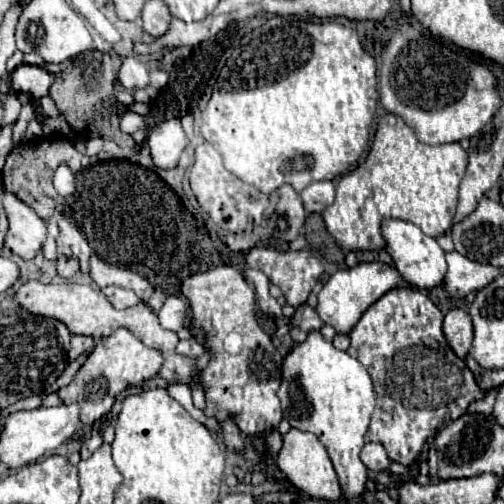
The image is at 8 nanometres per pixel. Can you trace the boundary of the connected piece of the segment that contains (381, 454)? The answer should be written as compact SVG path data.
M376 442L364 444L362 454L360 454L360 460L372 472L382 472L382 470L388 470L388 466L390 466L390 460L386 456L384 446L382 444L376 444Z

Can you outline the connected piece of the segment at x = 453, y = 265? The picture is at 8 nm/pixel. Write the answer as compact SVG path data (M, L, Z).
M458 252L446 254L448 272L444 276L442 288L452 298L466 298L474 290L482 290L488 286L500 270L494 270L494 266L482 266L478 262L470 262L466 256Z

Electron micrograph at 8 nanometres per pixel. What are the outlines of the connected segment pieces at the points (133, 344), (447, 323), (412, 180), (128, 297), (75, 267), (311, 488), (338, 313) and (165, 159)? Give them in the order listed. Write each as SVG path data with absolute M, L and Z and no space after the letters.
M118 328L114 334L102 338L88 360L82 364L74 380L58 390L62 402L78 402L82 406L82 424L92 424L110 412L116 396L128 386L142 386L146 380L154 378L162 366L164 358L158 350L144 346L130 330Z
M454 308L444 316L444 336L450 348L456 352L458 358L466 358L472 346L472 320L470 314Z
M384 114L378 118L378 128L372 140L372 148L368 152L368 158L354 168L350 174L342 176L336 186L336 200L332 206L328 206L322 212L324 224L332 238L338 242L340 248L348 250L380 250L384 248L382 238L370 238L370 224L372 228L378 228L380 220L384 218L400 218L416 224L424 234L436 238L452 228L452 218L456 212L458 202L458 184L466 170L466 152L458 142L430 146L422 144L416 136L416 132L396 114Z
M106 286L102 292L106 294L106 298L110 298L116 308L130 308L140 302L140 298L132 290L124 290L120 286Z
M60 256L60 258L58 258L58 274L60 274L62 278L74 276L78 270L80 270L80 264L78 264L76 258L68 258L68 256Z
M292 428L284 436L284 444L282 444L282 450L278 454L278 468L284 474L284 478L308 498L330 500L330 502L338 502L342 498L342 488L340 488L338 476L334 472L334 466L328 458L328 452L318 442L318 438L310 432L302 432L302 430Z
M360 262L356 264L354 268L344 268L344 270L338 270L326 284L324 288L320 290L318 294L318 306L316 306L316 312L318 316L336 328L338 334L348 334L356 324L358 320L362 318L362 314L376 302L380 300L386 292L390 292L392 288L400 286L404 280L402 280L402 274L390 266L390 264L384 264L384 262Z
M172 118L156 124L148 134L148 146L158 168L176 168L180 154L186 148L186 134L180 119Z

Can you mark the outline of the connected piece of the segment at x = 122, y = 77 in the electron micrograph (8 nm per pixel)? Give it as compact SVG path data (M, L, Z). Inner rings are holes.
M130 56L130 58L124 58L122 62L122 68L120 68L120 74L118 74L118 80L120 84L128 90L128 92L134 92L134 90L140 90L140 88L146 88L150 86L150 70L148 70L148 64Z

